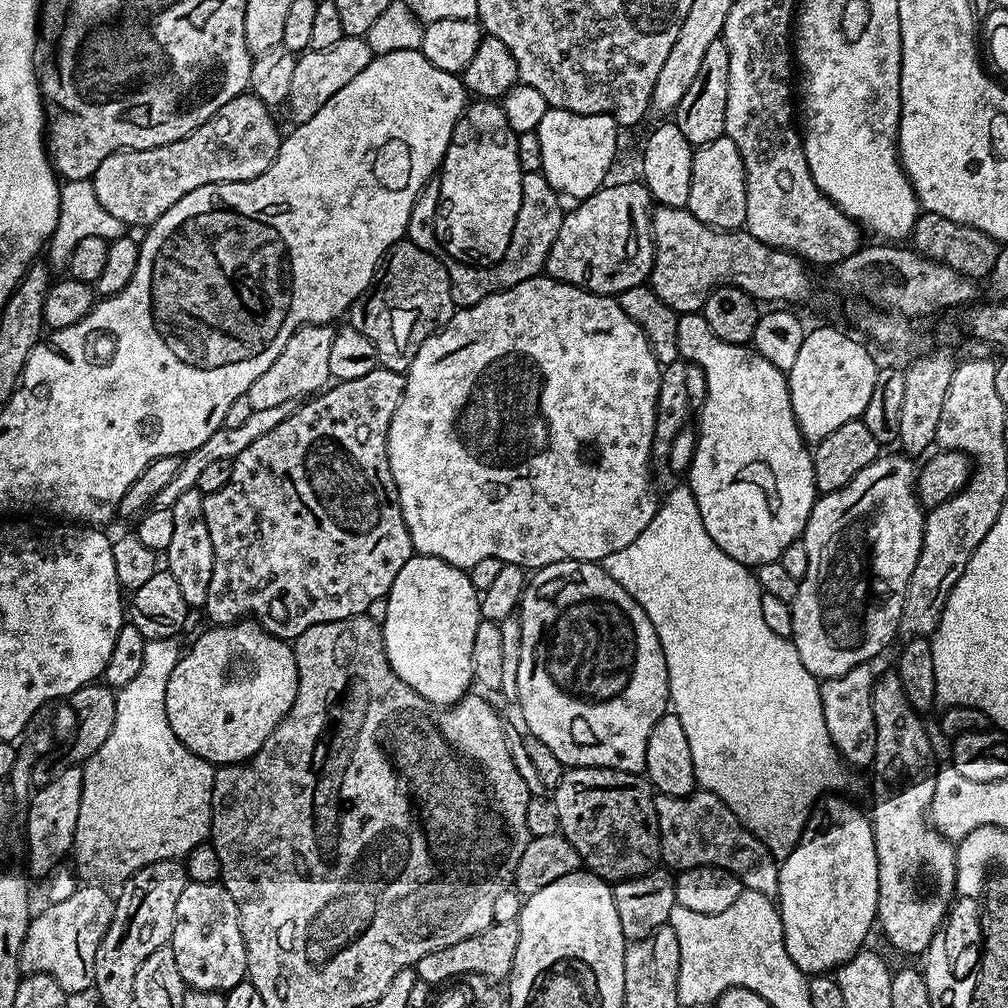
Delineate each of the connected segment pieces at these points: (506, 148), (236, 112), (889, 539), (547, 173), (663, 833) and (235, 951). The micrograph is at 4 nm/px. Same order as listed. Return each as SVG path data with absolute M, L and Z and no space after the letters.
M457 124L452 141L438 169L440 199L436 205L436 238L442 245L445 257L463 264L487 266L497 264L510 246L510 234L514 234L514 222L518 218L518 206L522 206L522 178L525 172L518 166L517 133L496 124Z
M254 95L236 96L179 144L137 152L121 150L110 154L110 158L102 158L102 166L98 166L91 179L98 202L125 226L150 226L178 198L198 190L198 186L258 178L272 165L280 149L282 137L272 112L269 105Z
M881 454L866 470L858 470L846 486L823 493L804 527L802 539L810 562L798 594L792 599L794 630L790 639L798 650L798 658L802 658L802 666L817 678L846 674L854 666L875 661L875 656L900 632L910 574L914 574L922 550L926 512L916 496L917 469L907 455L899 455Z
M549 107L546 114L542 114L542 122L538 122L535 132L542 145L540 171L561 197L573 196L573 201L579 202L604 187L609 179L608 171L616 160L618 125L614 117L606 114L578 114Z
M697 790L688 796L655 797L656 817L660 831L660 859L677 873L698 866L714 866L734 874L741 885L761 891L771 898L778 890L780 864L770 854L768 847L756 837L712 792Z
M190 882L182 890L174 914L170 947L174 950L174 962L178 962L178 974L182 974L189 989L226 994L234 986L245 983L248 963L238 910L234 898L230 898L219 882Z

